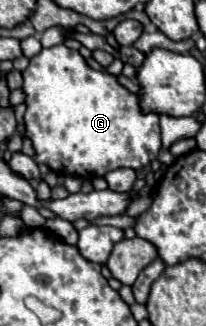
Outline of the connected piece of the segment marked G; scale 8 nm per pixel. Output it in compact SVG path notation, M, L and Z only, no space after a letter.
M62 44L52 46L36 54L28 68L22 72L24 76L24 92L26 92L26 134L32 140L36 150L36 162L46 164L52 170L62 174L76 174L80 178L96 178L104 176L116 168L132 168L142 170L152 160L156 160L162 142L160 142L160 126L156 114L142 114L138 106L136 94L122 88L114 76L92 70L80 52L70 50Z

